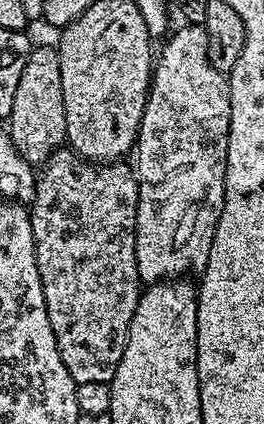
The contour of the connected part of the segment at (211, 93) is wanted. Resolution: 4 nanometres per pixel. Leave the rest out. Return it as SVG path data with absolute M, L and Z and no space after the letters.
M181 24L175 34L162 42L163 50L158 50L157 60L153 65L151 88L147 90L145 111L141 115L141 127L137 142L139 165L139 198L137 199L137 219L135 220L135 262L139 272L140 282L144 286L154 285L168 279L183 279L187 273L198 274L207 265L209 247L213 247L213 235L217 231L217 223L221 219L223 200L225 199L225 171L227 170L227 148L229 147L229 115L231 114L231 100L229 99L229 81L223 72L213 67L209 59L209 39L202 24Z

